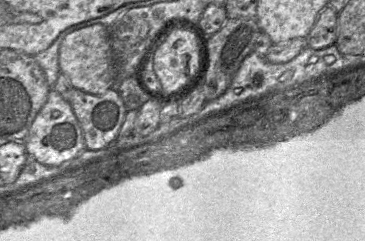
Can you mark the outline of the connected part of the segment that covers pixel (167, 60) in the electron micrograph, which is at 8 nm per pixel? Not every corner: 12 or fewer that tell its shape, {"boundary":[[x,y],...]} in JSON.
{"boundary":[[189,31],[173,32],[154,69],[165,92],[191,83],[203,48]]}

